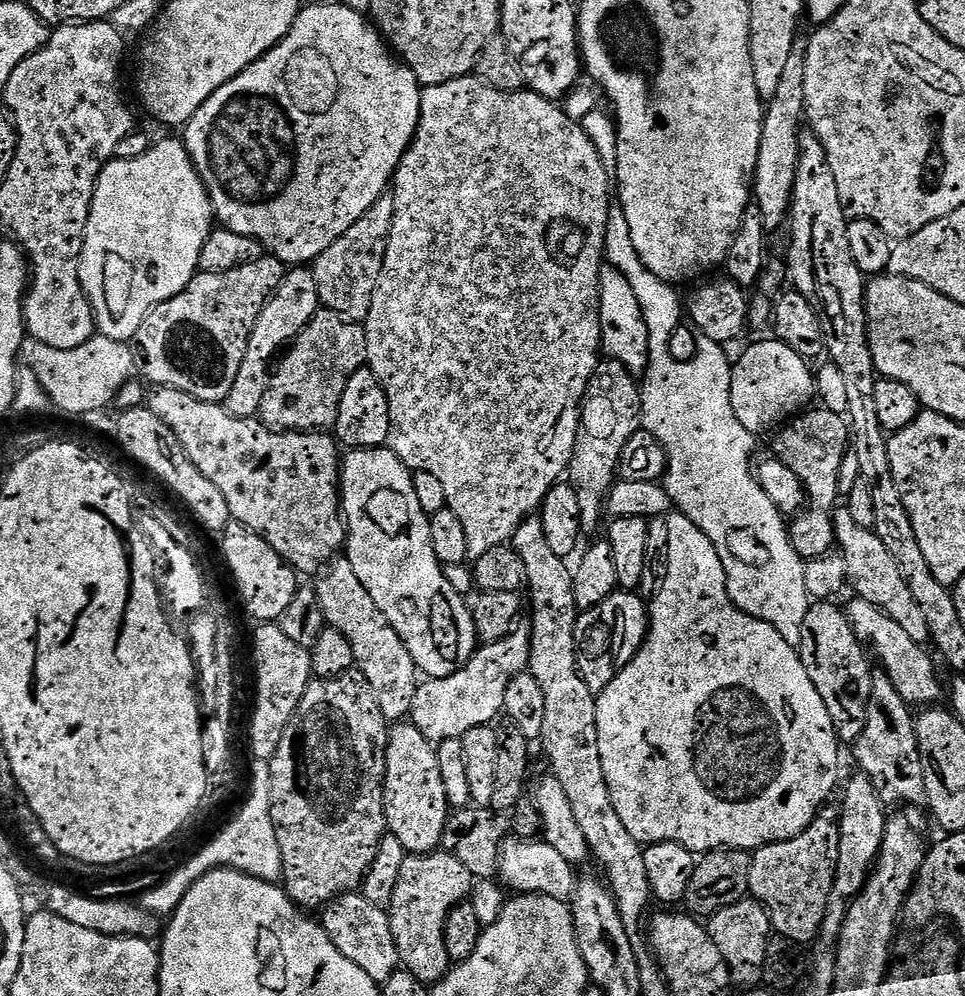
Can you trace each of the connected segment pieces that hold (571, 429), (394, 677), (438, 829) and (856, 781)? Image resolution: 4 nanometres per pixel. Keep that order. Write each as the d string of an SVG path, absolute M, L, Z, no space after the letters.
M469 74L451 80L438 86L427 86L420 93L420 121L418 130L412 139L412 145L406 150L402 162L396 167L396 174L390 185L390 195L394 202L394 222L390 226L386 254L380 271L380 281L376 287L376 293L370 306L370 314L362 322L364 337L366 338L366 367L378 378L382 390L386 394L386 402L390 406L390 434L387 447L398 456L401 462L413 472L431 474L442 485L445 491L446 504L452 513L456 514L465 530L467 552L469 559L475 560L486 554L487 550L505 545L515 536L517 526L531 517L542 505L547 492L559 483L568 471L572 461L574 446L577 445L577 430L580 428L580 407L583 404L586 390L589 388L590 378L600 366L602 354L601 322L599 316L600 296L600 270L605 267L604 243L608 233L608 215L614 206L614 184L610 179L609 169L602 162L594 142L584 132L579 123L576 124L560 109L559 103L548 100L545 96L539 96L537 92L503 92L494 90L489 84L481 82L475 75Z
M346 558L337 559L320 578L320 584L315 585L316 598L322 608L327 627L338 630L346 638L346 642L350 642L356 659L355 667L358 672L360 668L359 675L364 683L370 686L374 698L378 698L378 706L384 717L390 722L403 721L411 713L414 694L418 687L418 679L416 680L418 669L414 658L410 658L410 650L406 650L402 638L390 626L390 622L386 622L382 610L378 610L378 606L374 606L374 598L370 598L370 594L366 594L366 586L362 586L362 582L358 582L358 574L354 574L354 570Z
M400 722L388 733L386 770L384 771L384 814L387 831L402 842L405 853L428 854L441 847L444 828L450 817L446 786L439 770L439 758L433 741L427 740L411 722Z
M863 774L855 775L849 778L848 785L844 788L844 801L838 804L840 841L838 842L836 877L832 883L832 893L826 906L824 925L820 927L819 934L819 939L825 940L828 946L835 945L840 936L849 903L855 900L860 895L860 891L864 889L864 883L873 870L884 837L886 805L876 794L870 779Z

